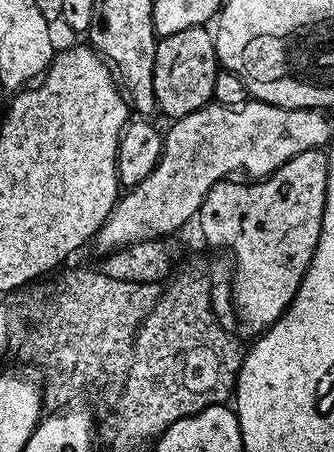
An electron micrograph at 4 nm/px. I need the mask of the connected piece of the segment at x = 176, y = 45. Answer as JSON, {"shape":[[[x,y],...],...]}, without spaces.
{"shape":[[[208,26],[183,29],[183,33],[164,36],[155,49],[153,84],[157,111],[175,120],[182,119],[187,113],[195,113],[201,107],[208,107],[213,98],[218,70],[217,41]]]}

